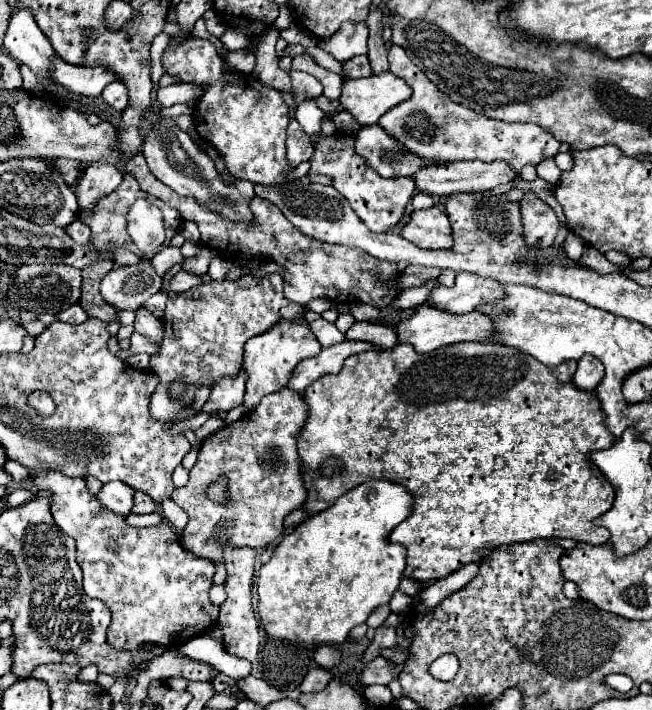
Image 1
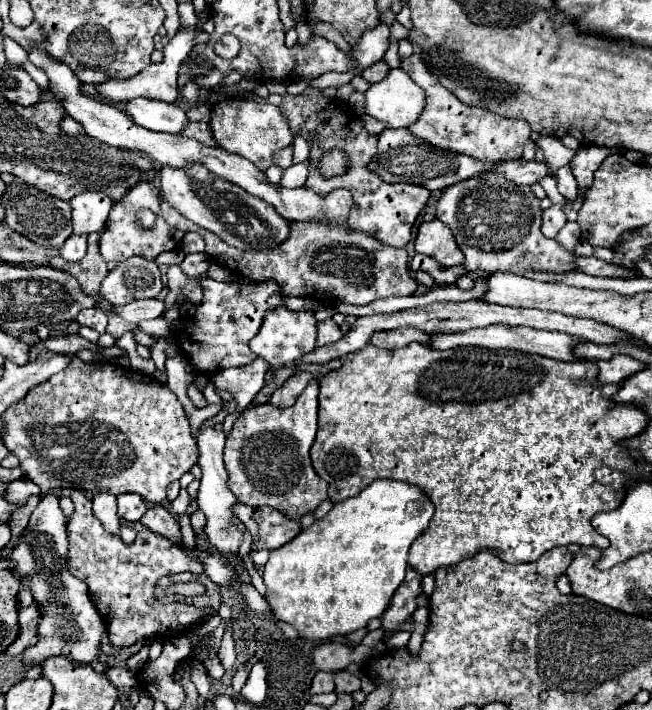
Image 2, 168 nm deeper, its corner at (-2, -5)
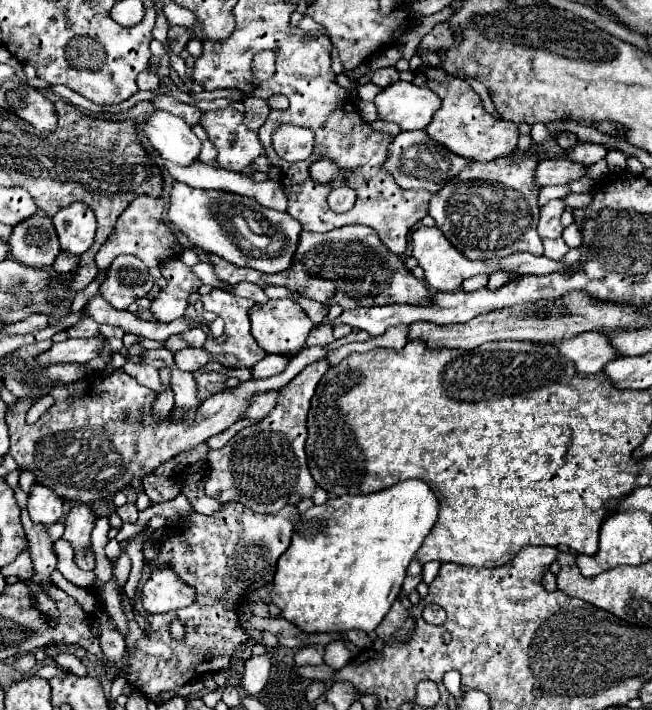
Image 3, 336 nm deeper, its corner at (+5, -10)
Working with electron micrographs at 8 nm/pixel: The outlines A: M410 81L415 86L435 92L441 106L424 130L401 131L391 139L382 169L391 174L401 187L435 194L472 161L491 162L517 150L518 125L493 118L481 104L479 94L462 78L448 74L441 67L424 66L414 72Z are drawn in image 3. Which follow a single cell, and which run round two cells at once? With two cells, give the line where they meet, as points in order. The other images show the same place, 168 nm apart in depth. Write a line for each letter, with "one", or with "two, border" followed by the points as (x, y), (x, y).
A: two, border (425, 129), (425, 132), (433, 140), (471, 161)

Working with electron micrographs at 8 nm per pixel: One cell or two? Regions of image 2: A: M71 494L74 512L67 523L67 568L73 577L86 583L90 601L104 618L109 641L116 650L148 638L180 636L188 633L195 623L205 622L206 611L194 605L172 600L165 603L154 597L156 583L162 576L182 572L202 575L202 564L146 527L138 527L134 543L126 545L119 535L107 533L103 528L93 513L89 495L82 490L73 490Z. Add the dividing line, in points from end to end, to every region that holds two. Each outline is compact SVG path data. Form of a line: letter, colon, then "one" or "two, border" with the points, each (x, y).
A: one

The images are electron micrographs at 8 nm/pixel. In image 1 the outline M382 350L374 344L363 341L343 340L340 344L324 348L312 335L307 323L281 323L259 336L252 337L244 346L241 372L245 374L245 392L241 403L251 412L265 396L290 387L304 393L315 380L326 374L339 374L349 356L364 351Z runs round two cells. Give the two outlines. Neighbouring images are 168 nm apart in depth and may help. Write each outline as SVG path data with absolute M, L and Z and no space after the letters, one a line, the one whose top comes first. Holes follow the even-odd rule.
M283 322L271 331L252 337L246 342L241 359L241 372L245 374L245 392L241 405L251 412L265 396L289 387L296 366L303 360L317 356L322 348L307 323Z
M347 339L340 342L340 344L334 344L334 346L327 348L323 347L317 356L303 360L303 363L299 363L296 366L289 387L295 392L304 393L304 390L309 388L310 384L314 383L315 380L319 380L322 376L339 374L344 361L349 356L364 351L376 350L382 349L368 342L350 341Z

